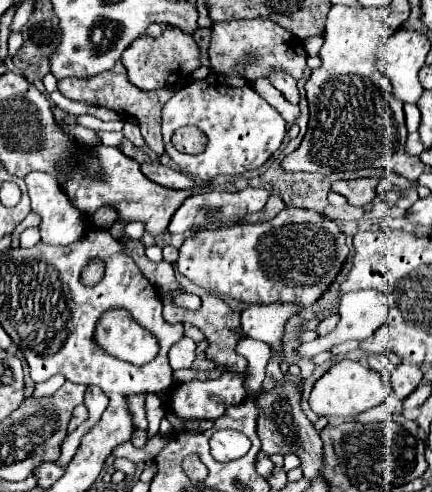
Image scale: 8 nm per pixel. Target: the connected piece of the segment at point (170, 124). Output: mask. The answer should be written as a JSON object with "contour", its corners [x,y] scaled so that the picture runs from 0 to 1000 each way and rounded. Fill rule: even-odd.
{"contour":[[[558,144],[447,165],[419,177],[377,217],[382,311],[419,339],[424,352],[470,368],[488,368],[502,356],[558,356],[567,348],[600,343],[650,299],[660,270],[664,250],[650,230],[595,185],[586,185],[581,169],[558,152]],[[414,254],[456,254],[484,278],[470,311],[433,315],[414,311],[396,295],[396,274]]]}

